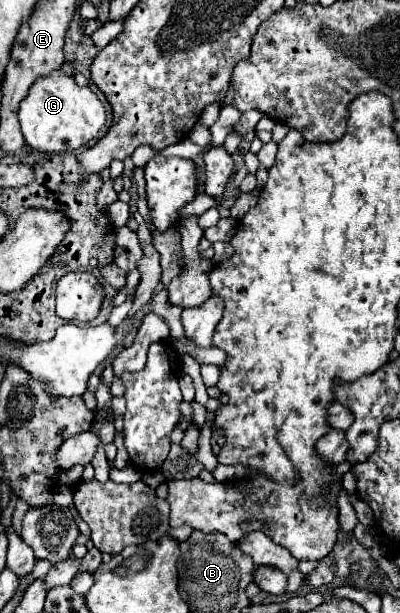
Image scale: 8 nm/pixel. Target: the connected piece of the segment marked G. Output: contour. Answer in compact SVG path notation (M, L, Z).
M55 71L45 79L37 79L29 95L19 105L21 133L27 145L41 153L63 153L89 145L97 139L105 125L105 107L89 87L79 87L73 77Z

